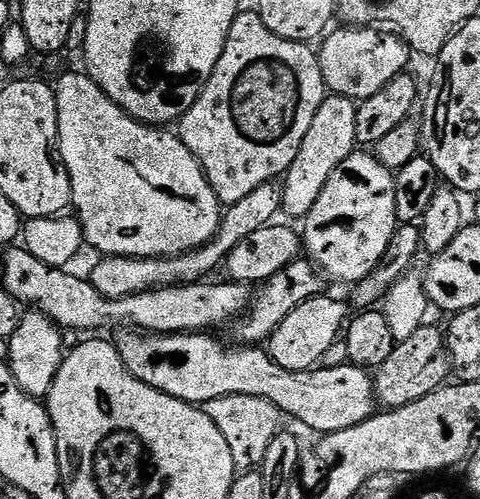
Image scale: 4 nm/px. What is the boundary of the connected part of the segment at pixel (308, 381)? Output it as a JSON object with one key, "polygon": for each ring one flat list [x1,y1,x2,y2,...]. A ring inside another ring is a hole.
{"polygon":[[207,332,120,334,123,335,117,338,117,345,125,368,133,372,141,384,149,384,149,388,157,388,157,392,165,392,165,396,173,396,182,402,202,404,218,397,238,394,263,397,284,415,292,414,297,421,316,430,319,436,353,428,369,420,377,410,372,375,362,366,342,364,309,370,286,370,258,345,223,347]]}

